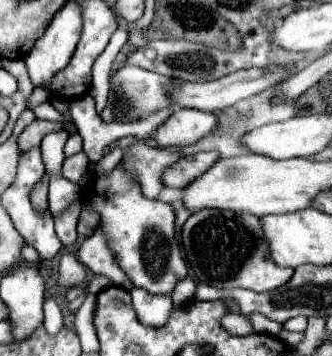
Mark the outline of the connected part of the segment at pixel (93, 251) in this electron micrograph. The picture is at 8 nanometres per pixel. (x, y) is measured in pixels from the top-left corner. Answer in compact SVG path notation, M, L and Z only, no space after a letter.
M95 229L95 233L81 243L81 247L77 249L77 255L79 255L79 261L91 273L105 275L115 285L119 285L119 287L123 287L127 291L133 287L127 281L127 277L123 277L123 271L119 269L119 265L115 265L115 259L111 257L111 251L107 249L107 239L103 237L103 231L101 229Z

